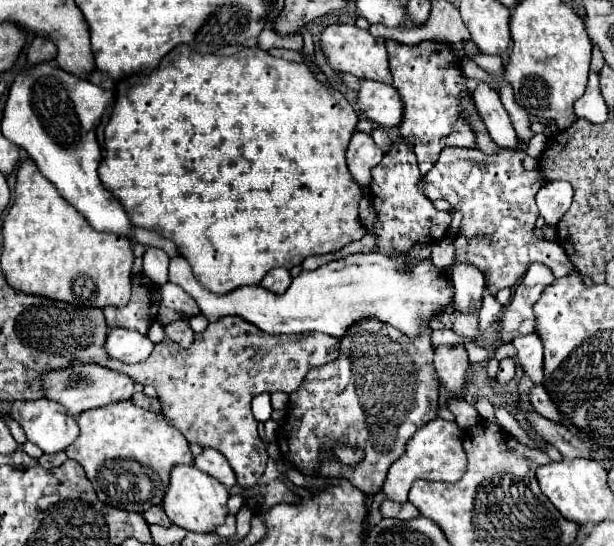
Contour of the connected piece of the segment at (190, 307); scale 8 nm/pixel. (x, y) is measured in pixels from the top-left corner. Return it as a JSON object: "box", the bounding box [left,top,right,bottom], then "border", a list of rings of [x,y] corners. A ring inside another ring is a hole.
{"box":[161,282,199,318],"border":[[[171,282],[161,286],[161,304],[165,304],[169,310],[187,314],[187,318],[193,318],[193,316],[199,314],[199,308],[195,306],[195,300],[185,290],[181,290],[179,286],[175,286]]]}

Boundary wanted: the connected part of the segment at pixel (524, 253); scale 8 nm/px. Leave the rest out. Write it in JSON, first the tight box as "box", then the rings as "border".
{"box":[423,148,571,296],"border":[[[497,148],[495,154],[481,154],[481,156],[477,156],[477,152],[447,152],[447,154],[443,152],[443,156],[437,160],[437,164],[423,176],[425,196],[429,200],[443,198],[451,204],[451,212],[463,214],[461,228],[453,240],[455,260],[447,270],[453,270],[453,266],[459,262],[477,266],[483,272],[483,276],[487,280],[487,288],[493,296],[501,288],[513,288],[517,284],[517,280],[525,274],[527,266],[533,262],[545,264],[555,274],[555,278],[561,278],[561,276],[569,274],[569,270],[571,270],[571,262],[569,262],[565,250],[557,242],[547,242],[533,234],[535,220],[539,216],[537,206],[535,206],[535,194],[539,192],[541,182],[539,182],[539,172],[527,172],[523,168],[521,160],[525,156],[527,154],[519,152],[517,148]]]}

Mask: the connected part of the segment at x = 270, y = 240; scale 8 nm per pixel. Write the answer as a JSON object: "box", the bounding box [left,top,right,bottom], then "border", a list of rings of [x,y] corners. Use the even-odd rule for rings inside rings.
{"box":[99,46,367,294],"border":[[[177,46],[167,56],[161,58],[159,66],[149,76],[129,75],[115,86],[115,106],[111,118],[105,126],[105,158],[99,164],[99,178],[107,190],[111,190],[125,206],[131,222],[139,228],[159,230],[167,240],[173,240],[179,254],[187,258],[195,278],[215,294],[227,294],[239,286],[259,284],[263,276],[277,266],[293,268],[301,264],[307,256],[337,252],[349,242],[359,240],[367,230],[359,222],[357,206],[363,196],[361,188],[353,182],[347,170],[347,146],[351,134],[355,134],[357,112],[345,100],[341,92],[325,86],[313,78],[313,72],[305,64],[273,58],[261,48],[243,48],[233,56],[197,54],[187,46]]]}

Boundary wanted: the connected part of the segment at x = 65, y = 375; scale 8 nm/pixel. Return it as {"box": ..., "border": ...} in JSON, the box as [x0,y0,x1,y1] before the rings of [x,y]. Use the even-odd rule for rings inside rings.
{"box":[41,364,139,416],"border":[[[75,364],[69,368],[49,370],[41,376],[41,384],[43,384],[45,398],[65,406],[67,414],[71,416],[79,416],[83,410],[107,406],[107,404],[121,402],[121,400],[131,400],[131,396],[139,390],[139,386],[129,376],[113,372],[99,364]]]}

